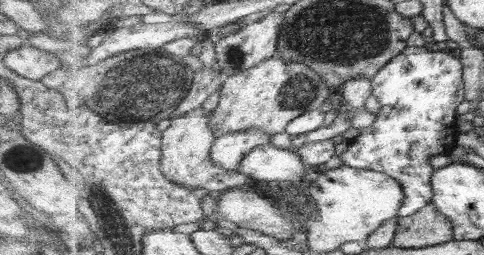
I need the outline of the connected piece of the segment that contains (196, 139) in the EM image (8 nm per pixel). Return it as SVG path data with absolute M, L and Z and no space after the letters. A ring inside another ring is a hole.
M211 106L172 119L171 126L164 130L162 148L162 171L175 184L187 188L205 188L213 195L229 189L243 186L243 174L235 170L227 170L212 161L210 152L216 136L209 126L212 115Z

